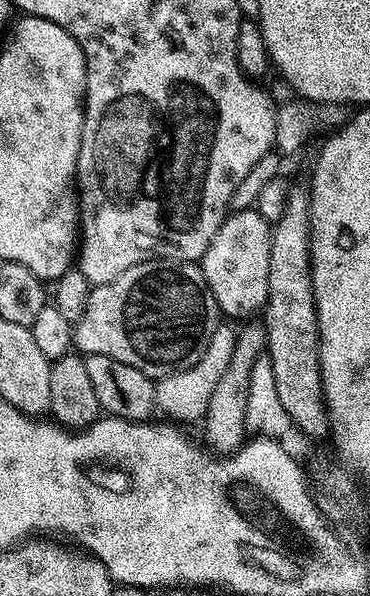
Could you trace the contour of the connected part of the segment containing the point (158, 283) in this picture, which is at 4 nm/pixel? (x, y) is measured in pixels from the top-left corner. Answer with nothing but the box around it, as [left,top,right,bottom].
[73,256,221,380]

